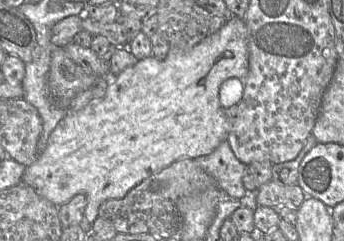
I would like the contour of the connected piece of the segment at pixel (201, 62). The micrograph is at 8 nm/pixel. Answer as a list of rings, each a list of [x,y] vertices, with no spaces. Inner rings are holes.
[[[233,16],[218,32],[207,35],[200,43],[189,50],[172,50],[164,59],[157,59],[150,56],[140,60],[134,66],[125,69],[118,76],[108,76],[109,84],[106,93],[102,98],[91,101],[80,110],[67,110],[66,116],[58,123],[50,134],[43,153],[38,155],[38,158],[32,165],[26,167],[21,178],[21,183],[31,187],[40,196],[58,207],[67,203],[77,194],[85,195],[88,202],[84,211],[84,219],[87,223],[92,225],[92,223],[99,217],[98,209],[104,201],[125,197],[132,188],[165,167],[168,167],[174,162],[180,160],[195,159],[200,156],[208,155],[212,153],[223,140],[227,139],[230,130],[230,122],[226,116],[225,109],[222,107],[220,102],[220,88],[229,78],[239,79],[242,82],[243,88],[244,80],[248,75],[248,72],[249,49],[247,26],[245,20],[237,16]]]

